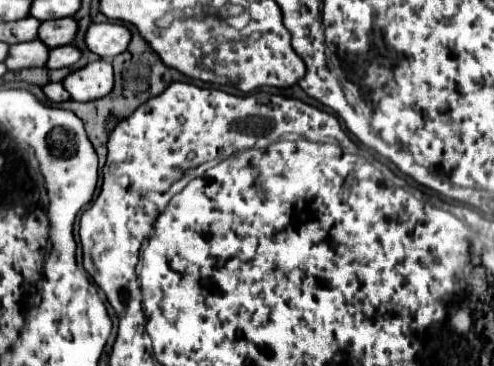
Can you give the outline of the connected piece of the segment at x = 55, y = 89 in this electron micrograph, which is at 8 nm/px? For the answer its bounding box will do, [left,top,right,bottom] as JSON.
[42,83,70,103]

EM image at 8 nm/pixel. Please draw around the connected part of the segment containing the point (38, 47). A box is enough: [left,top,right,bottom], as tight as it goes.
[4,39,50,71]

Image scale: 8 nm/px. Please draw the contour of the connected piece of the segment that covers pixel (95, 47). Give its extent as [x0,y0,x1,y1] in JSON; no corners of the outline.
[86,23,130,59]

